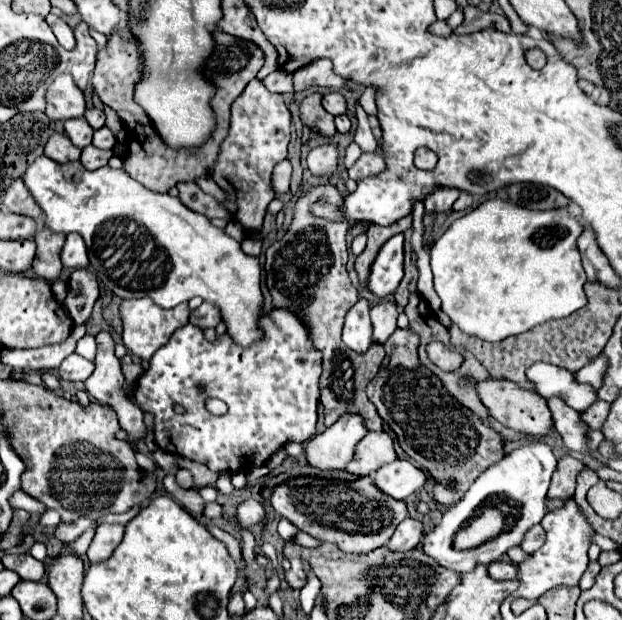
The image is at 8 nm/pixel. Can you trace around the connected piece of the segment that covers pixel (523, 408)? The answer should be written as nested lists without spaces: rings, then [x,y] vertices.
[[[490,378],[486,382],[480,382],[478,384],[478,396],[482,398],[482,402],[488,408],[490,416],[494,416],[500,424],[504,424],[504,426],[508,426],[512,430],[518,430],[518,432],[528,434],[528,436],[544,438],[554,428],[552,414],[550,414],[550,408],[546,404],[546,398],[542,398],[538,392],[522,390],[520,386],[516,386],[510,380],[494,380],[494,378]]]

